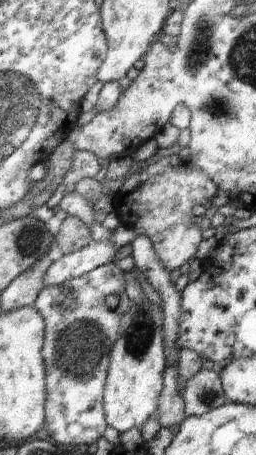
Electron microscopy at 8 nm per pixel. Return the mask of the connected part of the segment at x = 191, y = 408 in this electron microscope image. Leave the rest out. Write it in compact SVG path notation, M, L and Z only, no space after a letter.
M202 368L191 380L186 380L183 385L183 399L187 417L203 416L213 409L231 401L225 392L221 374L212 368Z

